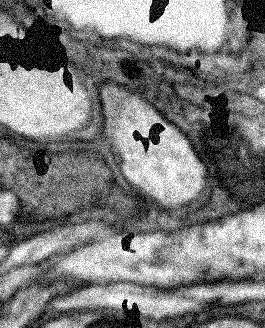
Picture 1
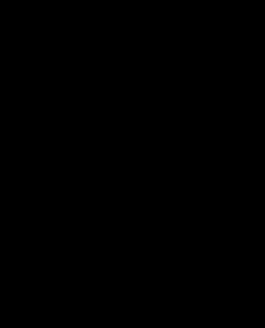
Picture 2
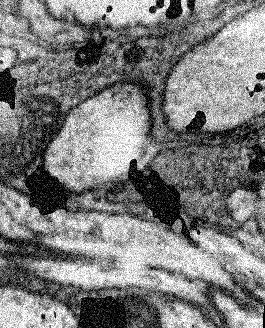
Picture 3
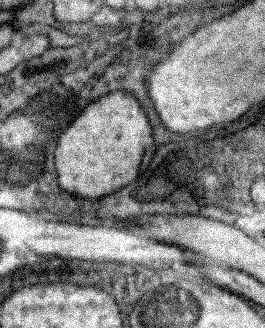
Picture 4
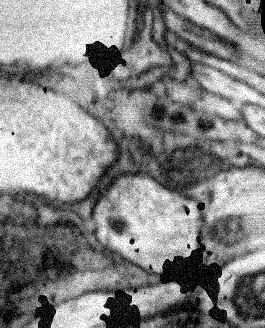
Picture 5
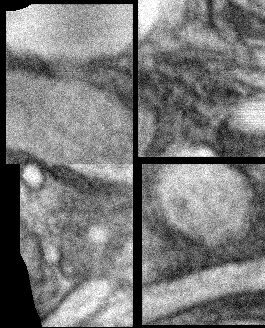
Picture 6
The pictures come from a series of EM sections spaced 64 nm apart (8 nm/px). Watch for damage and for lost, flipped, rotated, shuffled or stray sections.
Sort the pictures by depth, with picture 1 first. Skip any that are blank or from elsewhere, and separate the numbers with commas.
1, 3, 4, 6, 5

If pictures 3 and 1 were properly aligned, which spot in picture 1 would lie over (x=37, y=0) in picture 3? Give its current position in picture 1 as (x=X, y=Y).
(x=231, y=38)

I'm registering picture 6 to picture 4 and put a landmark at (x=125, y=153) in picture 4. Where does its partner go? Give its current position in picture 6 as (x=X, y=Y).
(x=176, y=197)

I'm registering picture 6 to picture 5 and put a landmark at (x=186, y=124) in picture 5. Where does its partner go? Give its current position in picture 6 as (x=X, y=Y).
(x=238, y=95)

